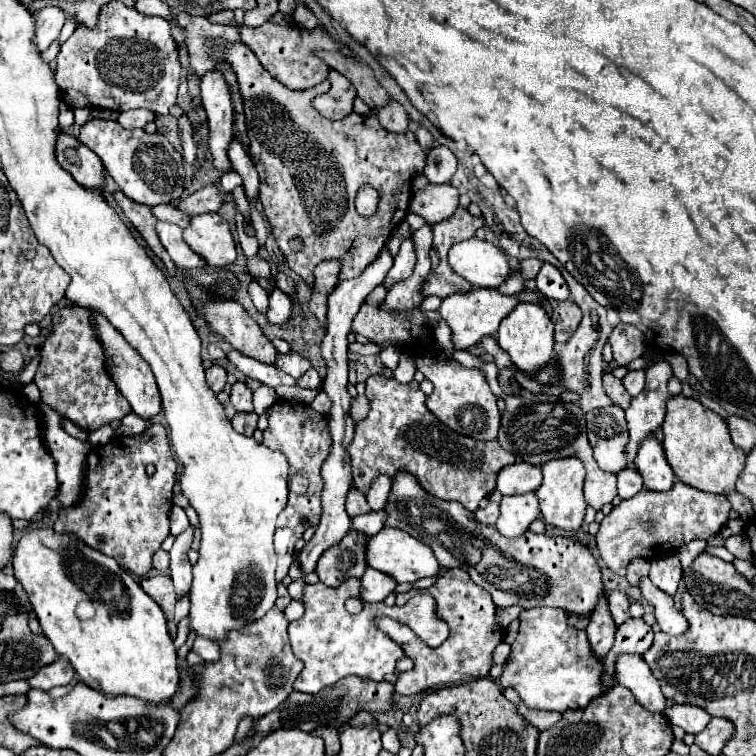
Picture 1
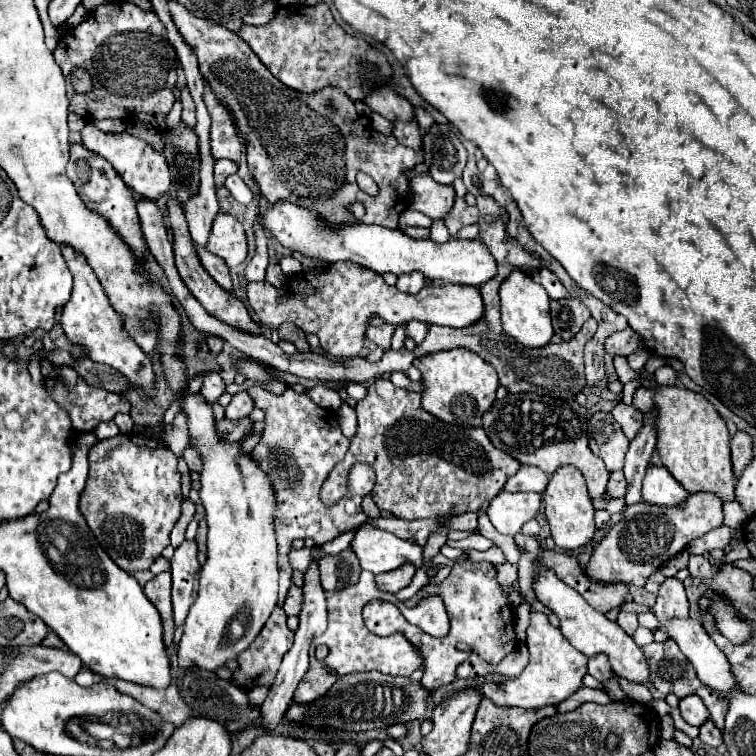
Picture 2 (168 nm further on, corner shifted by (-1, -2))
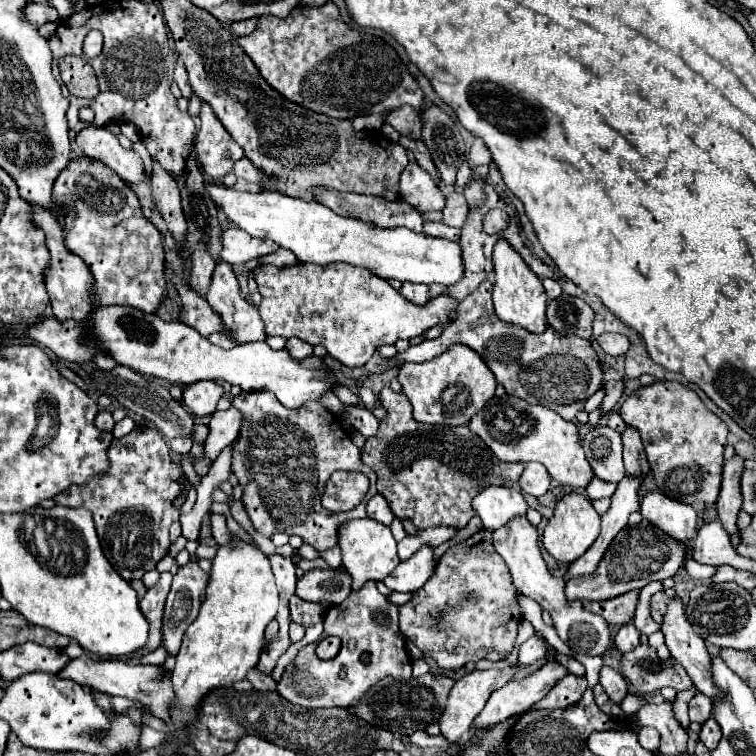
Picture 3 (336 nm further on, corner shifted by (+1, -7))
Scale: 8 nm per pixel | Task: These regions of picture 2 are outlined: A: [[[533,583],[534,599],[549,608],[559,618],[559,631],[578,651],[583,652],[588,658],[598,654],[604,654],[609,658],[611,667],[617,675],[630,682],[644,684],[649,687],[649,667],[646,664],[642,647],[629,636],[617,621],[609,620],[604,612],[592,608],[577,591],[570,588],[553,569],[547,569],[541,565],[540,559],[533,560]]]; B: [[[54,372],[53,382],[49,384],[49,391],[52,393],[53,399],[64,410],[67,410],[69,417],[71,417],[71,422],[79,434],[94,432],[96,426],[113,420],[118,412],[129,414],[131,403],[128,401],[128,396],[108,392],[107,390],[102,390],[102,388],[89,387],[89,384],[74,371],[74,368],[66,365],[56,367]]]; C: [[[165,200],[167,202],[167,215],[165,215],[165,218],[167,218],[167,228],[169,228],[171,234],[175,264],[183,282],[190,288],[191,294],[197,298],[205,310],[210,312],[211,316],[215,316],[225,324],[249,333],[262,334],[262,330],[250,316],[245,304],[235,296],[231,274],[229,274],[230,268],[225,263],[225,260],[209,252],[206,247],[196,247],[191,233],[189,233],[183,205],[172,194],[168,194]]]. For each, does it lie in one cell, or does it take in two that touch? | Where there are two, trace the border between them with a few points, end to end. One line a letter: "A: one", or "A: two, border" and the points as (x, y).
A: one
B: one
C: two, border (196, 247), (197, 257), (206, 272), (221, 287), (234, 292)

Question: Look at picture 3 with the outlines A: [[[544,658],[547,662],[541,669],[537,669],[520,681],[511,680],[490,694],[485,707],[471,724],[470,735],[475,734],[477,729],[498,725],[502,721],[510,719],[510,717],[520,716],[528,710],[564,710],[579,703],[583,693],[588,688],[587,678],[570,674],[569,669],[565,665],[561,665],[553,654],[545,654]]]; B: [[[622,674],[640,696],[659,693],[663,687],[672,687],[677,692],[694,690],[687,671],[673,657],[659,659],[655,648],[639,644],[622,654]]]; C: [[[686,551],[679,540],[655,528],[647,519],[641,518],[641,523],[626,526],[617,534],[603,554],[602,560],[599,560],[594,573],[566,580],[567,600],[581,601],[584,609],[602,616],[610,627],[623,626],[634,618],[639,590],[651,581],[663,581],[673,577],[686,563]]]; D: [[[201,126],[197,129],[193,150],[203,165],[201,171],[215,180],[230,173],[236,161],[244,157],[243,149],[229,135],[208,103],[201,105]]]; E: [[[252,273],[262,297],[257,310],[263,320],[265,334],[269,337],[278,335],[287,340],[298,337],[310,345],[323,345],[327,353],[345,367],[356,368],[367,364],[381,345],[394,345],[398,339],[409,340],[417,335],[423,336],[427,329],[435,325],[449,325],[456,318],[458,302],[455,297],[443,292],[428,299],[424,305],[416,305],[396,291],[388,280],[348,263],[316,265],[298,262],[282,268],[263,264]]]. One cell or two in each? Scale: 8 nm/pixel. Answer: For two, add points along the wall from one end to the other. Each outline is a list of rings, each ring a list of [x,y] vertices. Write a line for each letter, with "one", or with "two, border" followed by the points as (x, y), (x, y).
A: two, border (570, 674), (562, 678), (543, 698), (533, 704), (530, 709)
B: one
C: two, border (638, 590), (631, 589), (613, 598), (592, 601), (585, 599), (582, 602)
D: one
E: one

